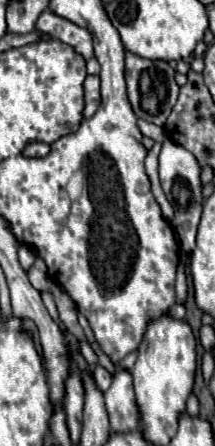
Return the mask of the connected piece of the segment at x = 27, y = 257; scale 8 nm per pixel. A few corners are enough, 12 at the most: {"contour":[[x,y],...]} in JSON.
{"contour":[[20,245],[18,261],[24,271],[32,267],[36,259],[34,249]]}

